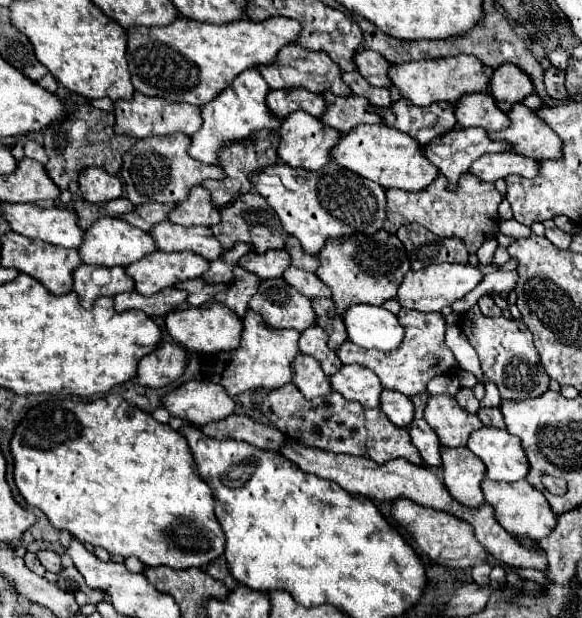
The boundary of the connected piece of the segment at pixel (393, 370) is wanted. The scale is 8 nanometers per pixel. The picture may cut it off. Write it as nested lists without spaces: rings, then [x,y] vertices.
[[[405,310],[397,314],[399,322],[405,326],[405,340],[401,346],[393,352],[379,352],[379,350],[365,350],[355,346],[353,342],[345,342],[337,350],[337,356],[341,358],[343,364],[361,364],[369,370],[373,370],[381,384],[389,390],[397,390],[405,396],[415,396],[427,392],[429,380],[435,376],[445,376],[447,372],[459,370],[459,364],[453,356],[453,352],[445,344],[445,316],[443,314],[421,314],[417,310]]]

